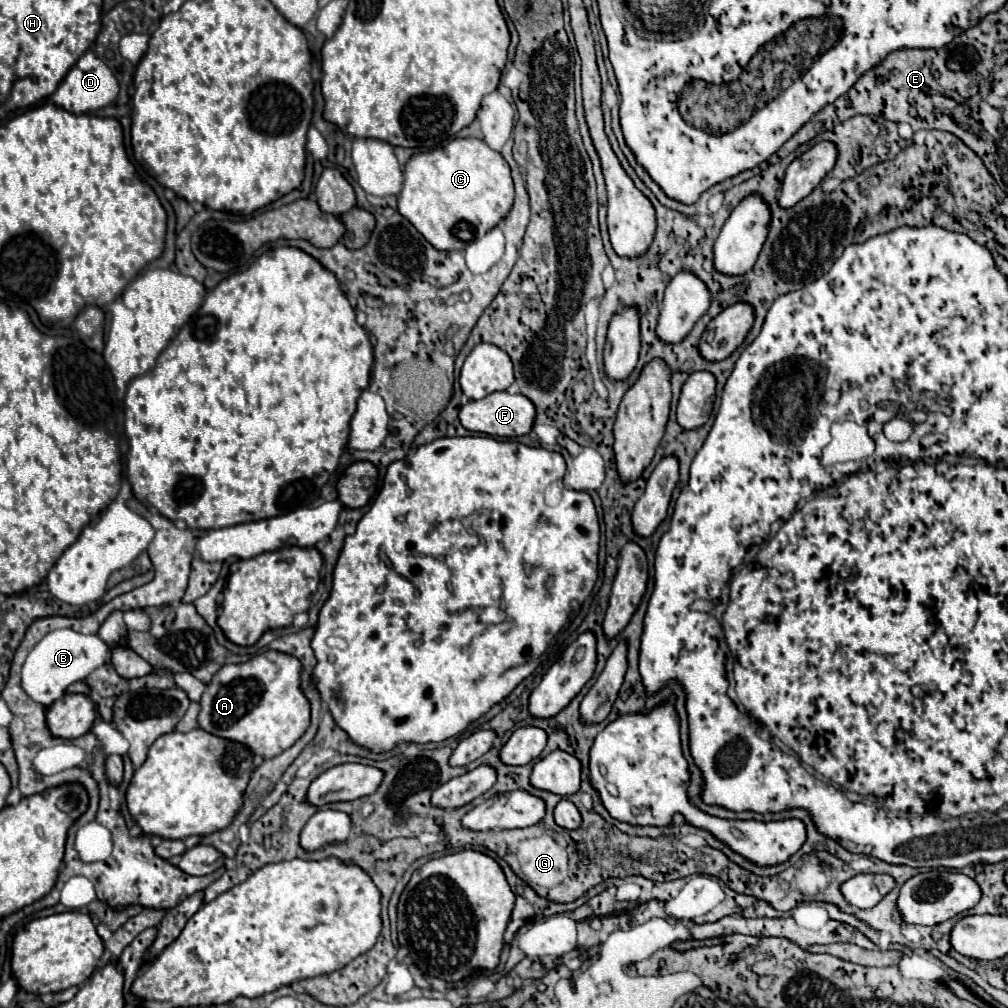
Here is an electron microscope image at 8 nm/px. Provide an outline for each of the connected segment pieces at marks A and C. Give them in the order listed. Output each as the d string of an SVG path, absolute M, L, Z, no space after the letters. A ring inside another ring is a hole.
M277 650L257 654L243 664L221 666L221 670L213 676L213 680L205 688L199 714L199 726L203 730L213 732L215 736L237 740L253 748L255 754L261 754L265 758L273 758L281 754L285 748L291 748L305 734L309 724L311 724L311 706L301 690L301 662L295 656Z
M455 138L445 148L413 154L405 164L405 182L399 194L399 212L437 250L463 250L471 240L483 238L497 226L513 206L513 180L505 158L479 138Z

